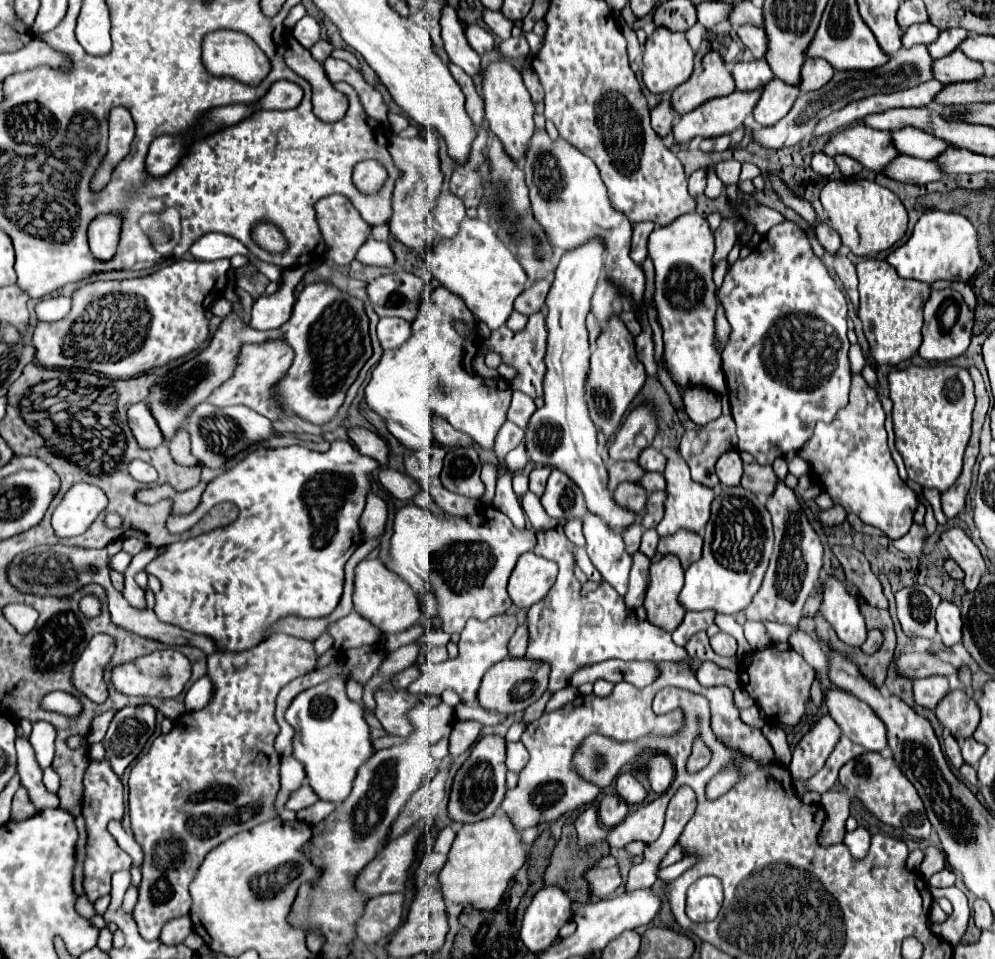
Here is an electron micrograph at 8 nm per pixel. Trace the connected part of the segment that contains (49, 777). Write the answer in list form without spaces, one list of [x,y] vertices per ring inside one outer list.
[[[48,767],[48,769],[44,769],[44,785],[46,785],[46,789],[48,791],[58,791],[58,787],[60,787],[60,779],[58,779],[58,773],[52,769],[52,767]]]

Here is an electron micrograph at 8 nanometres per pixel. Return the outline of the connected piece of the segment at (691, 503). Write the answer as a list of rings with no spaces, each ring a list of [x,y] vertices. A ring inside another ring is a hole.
[[[668,461],[664,477],[668,481],[668,501],[666,501],[666,513],[664,519],[658,523],[656,531],[660,537],[668,537],[680,529],[692,531],[692,533],[702,533],[708,519],[710,519],[710,503],[714,499],[714,491],[712,489],[704,489],[704,485],[694,483],[690,477],[690,469],[688,465],[684,465],[684,461]]]

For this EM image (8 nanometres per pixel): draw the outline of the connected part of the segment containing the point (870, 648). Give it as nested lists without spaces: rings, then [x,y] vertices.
[[[872,629],[868,631],[868,641],[860,647],[866,655],[872,655],[872,653],[876,653],[880,647],[882,647],[882,643],[884,643],[884,635],[878,631],[878,629]]]

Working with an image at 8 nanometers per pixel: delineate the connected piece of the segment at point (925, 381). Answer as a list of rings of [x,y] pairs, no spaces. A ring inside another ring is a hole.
[[[956,365],[906,367],[906,369],[892,371],[888,375],[888,383],[890,383],[890,399],[894,403],[892,419],[894,419],[894,431],[896,431],[896,447],[904,457],[908,477],[922,487],[946,491],[960,477],[964,449],[970,439],[972,409],[976,405],[976,397],[974,397],[974,383],[968,369],[962,369]]]

